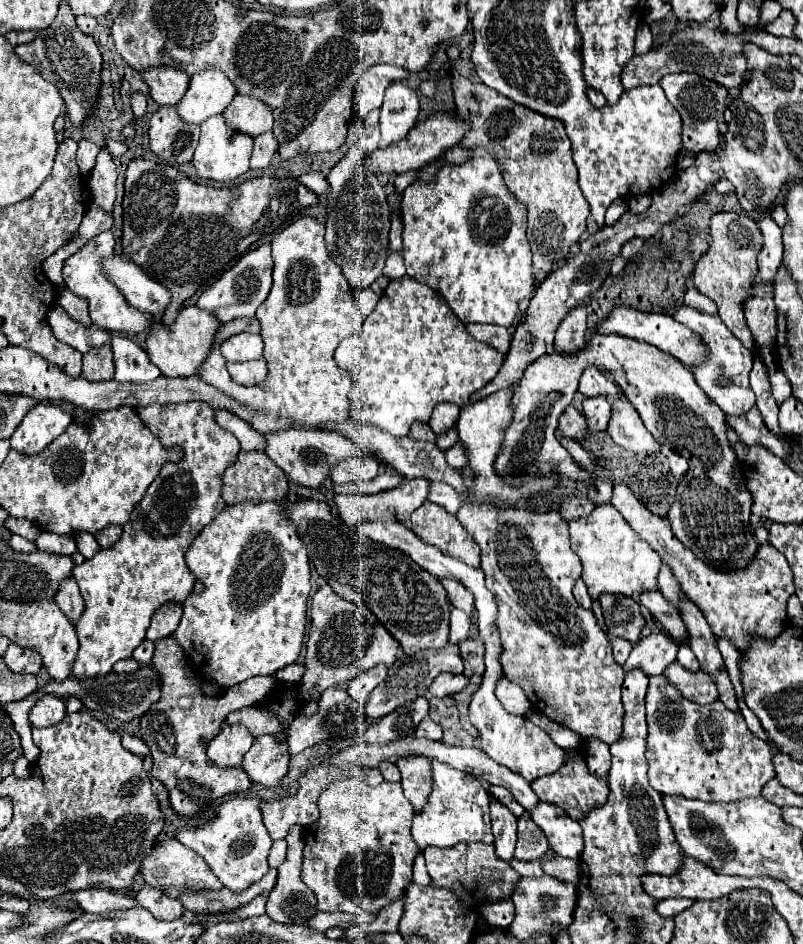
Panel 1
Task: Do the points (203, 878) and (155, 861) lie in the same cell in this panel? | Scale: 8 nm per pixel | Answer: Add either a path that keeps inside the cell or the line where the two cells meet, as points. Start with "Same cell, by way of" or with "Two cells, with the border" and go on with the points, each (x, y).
Same cell, by way of (170, 859)

